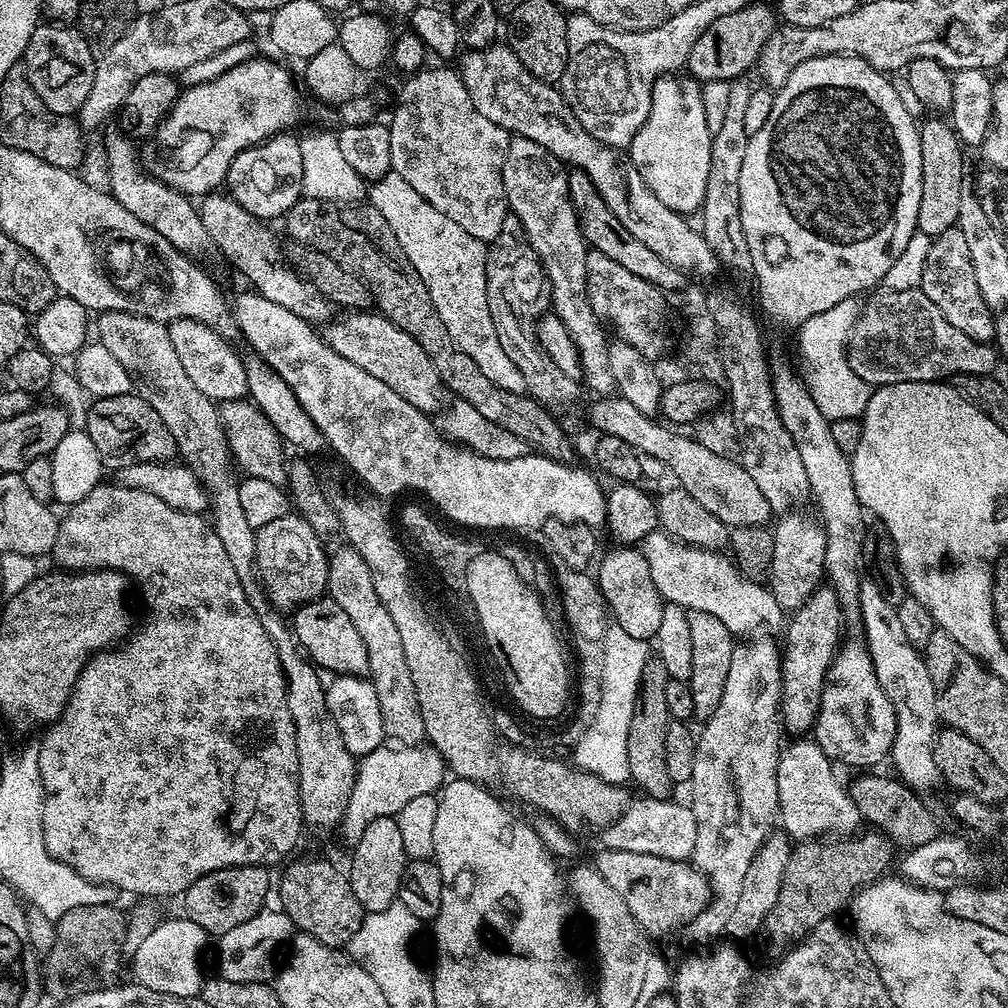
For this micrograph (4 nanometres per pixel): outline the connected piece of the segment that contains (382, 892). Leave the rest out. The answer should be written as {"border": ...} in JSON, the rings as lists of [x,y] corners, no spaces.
{"border":[[[374,818],[374,822],[370,822],[366,830],[362,830],[362,838],[355,840],[353,848],[356,849],[352,852],[350,879],[354,894],[358,894],[358,902],[364,907],[365,913],[386,910],[397,903],[402,886],[402,874],[406,870],[409,858],[395,818]]]}

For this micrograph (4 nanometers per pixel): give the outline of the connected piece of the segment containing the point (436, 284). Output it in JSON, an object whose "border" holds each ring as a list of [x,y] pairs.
{"border":[[[390,171],[381,180],[375,181],[367,189],[366,200],[374,210],[378,210],[382,218],[386,218],[386,226],[390,226],[404,259],[418,274],[418,278],[426,282],[430,302],[434,302],[434,310],[438,310],[438,318],[442,318],[452,341],[474,360],[474,366],[478,366],[478,370],[482,370],[482,374],[486,374],[490,382],[494,382],[500,389],[506,389],[508,392],[523,393],[524,378],[519,373],[518,367],[510,362],[509,355],[503,349],[500,331],[487,305],[486,260],[489,245],[466,234],[466,230],[462,230],[458,222],[446,218],[442,210],[434,210],[434,206],[430,206],[430,202],[426,202],[426,198],[422,198],[422,194],[418,194],[418,190],[414,190],[414,186],[410,186],[410,182],[406,182],[406,178],[402,178],[402,174],[397,172]]]}

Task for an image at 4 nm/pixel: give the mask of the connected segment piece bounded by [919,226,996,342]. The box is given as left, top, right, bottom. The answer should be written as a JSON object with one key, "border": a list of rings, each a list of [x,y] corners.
{"border":[[[955,226],[944,228],[942,234],[934,237],[930,246],[930,254],[926,254],[926,266],[922,270],[919,289],[926,294],[926,298],[930,298],[930,302],[934,302],[934,306],[938,306],[942,318],[946,318],[946,322],[950,322],[954,330],[962,330],[962,334],[981,342],[993,339],[991,336],[996,332],[996,324],[992,321],[994,312],[986,306],[986,302],[982,302],[982,294],[978,294],[978,281],[974,279],[974,266],[970,266],[970,250],[960,228]]]}

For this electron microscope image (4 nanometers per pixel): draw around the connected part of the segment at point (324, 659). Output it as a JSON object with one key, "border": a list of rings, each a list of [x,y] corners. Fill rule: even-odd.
{"border":[[[330,598],[311,600],[295,609],[293,616],[296,617],[290,620],[290,627],[298,637],[299,647],[317,669],[336,676],[364,676],[367,673],[366,642],[362,642],[362,634],[358,634],[354,622],[350,622],[346,610],[342,610],[338,602]]]}

